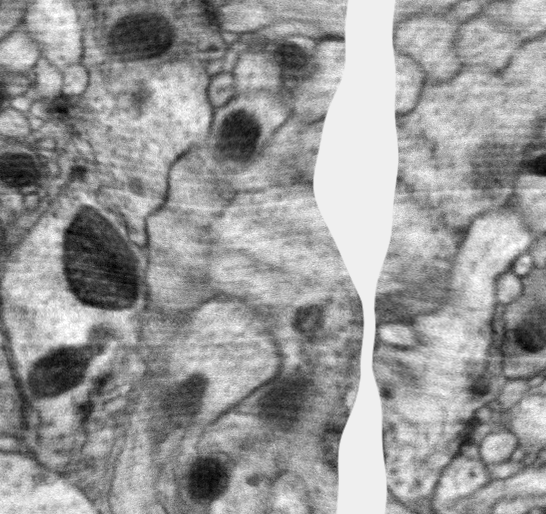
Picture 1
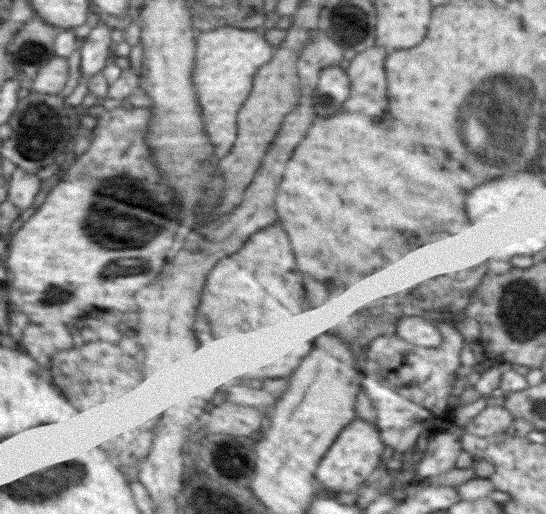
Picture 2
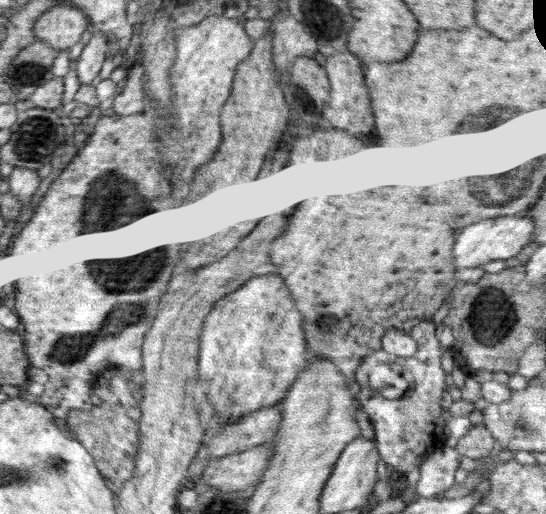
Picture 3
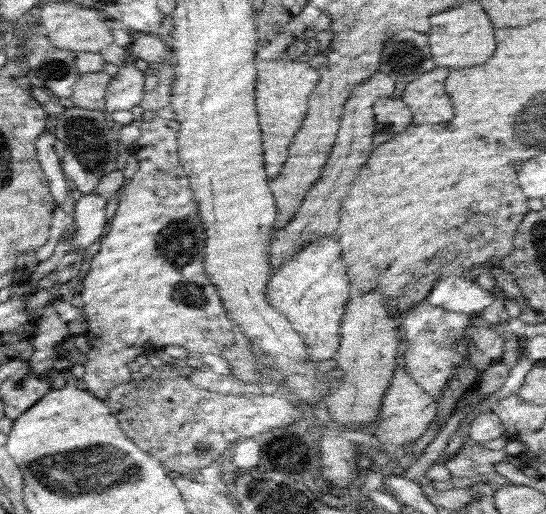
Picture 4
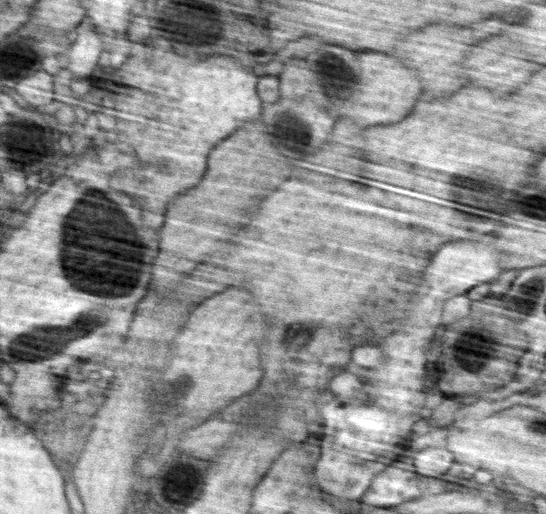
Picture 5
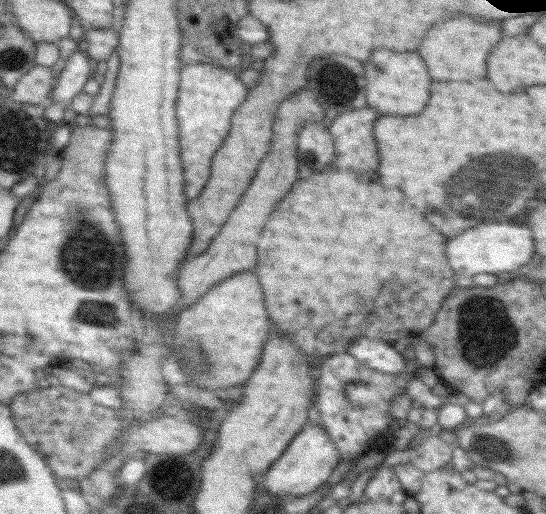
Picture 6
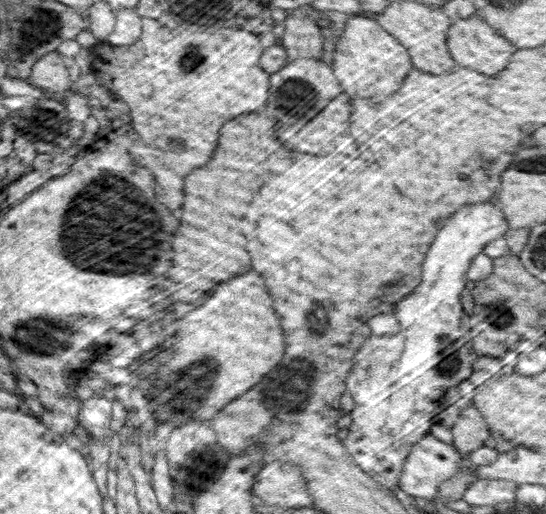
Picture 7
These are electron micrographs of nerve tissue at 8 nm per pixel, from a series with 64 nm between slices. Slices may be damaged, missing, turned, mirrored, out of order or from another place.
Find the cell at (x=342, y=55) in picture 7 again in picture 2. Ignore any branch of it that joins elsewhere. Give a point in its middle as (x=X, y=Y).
(x=405, y=20)

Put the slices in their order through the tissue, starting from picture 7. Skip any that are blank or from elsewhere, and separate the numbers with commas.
7, 1, 5, 3, 2, 6, 4

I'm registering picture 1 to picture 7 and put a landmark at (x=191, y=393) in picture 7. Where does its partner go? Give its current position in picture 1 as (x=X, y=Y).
(x=184, y=409)

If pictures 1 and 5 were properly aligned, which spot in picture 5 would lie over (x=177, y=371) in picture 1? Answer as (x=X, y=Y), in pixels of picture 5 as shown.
(x=164, y=368)

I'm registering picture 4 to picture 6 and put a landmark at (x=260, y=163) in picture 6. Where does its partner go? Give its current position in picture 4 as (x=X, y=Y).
(x=336, y=137)

